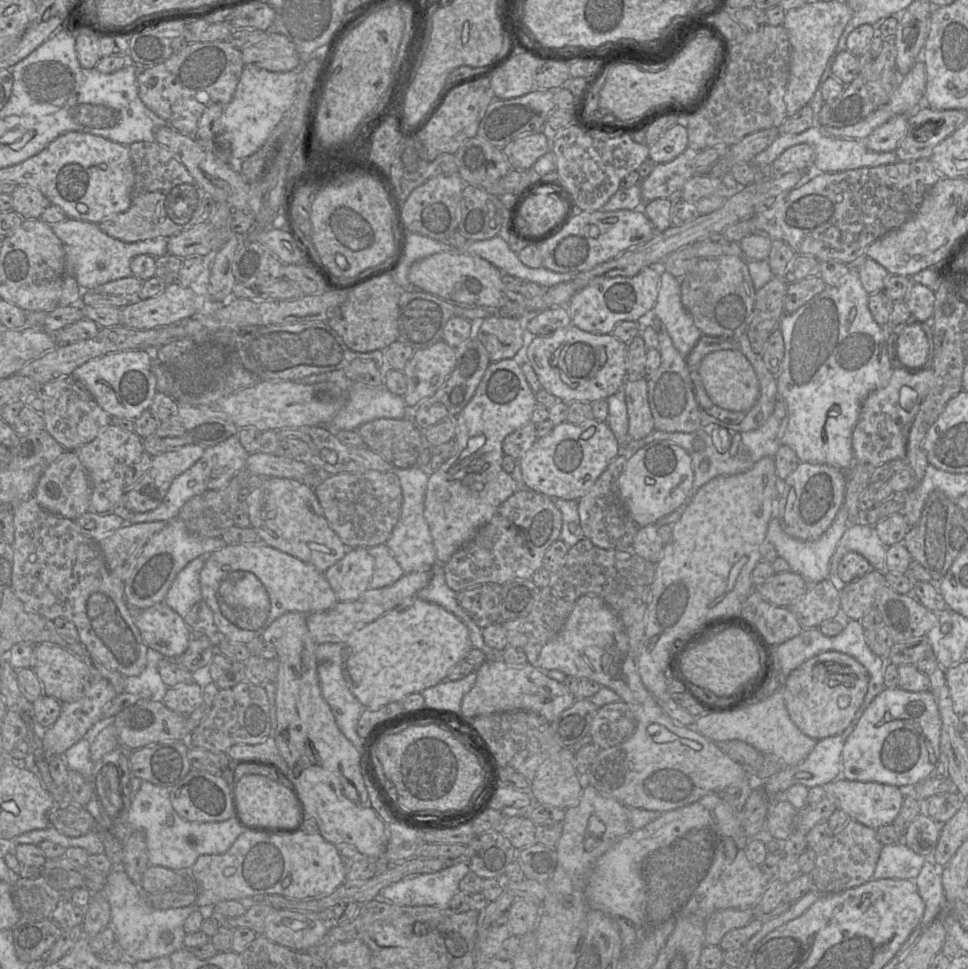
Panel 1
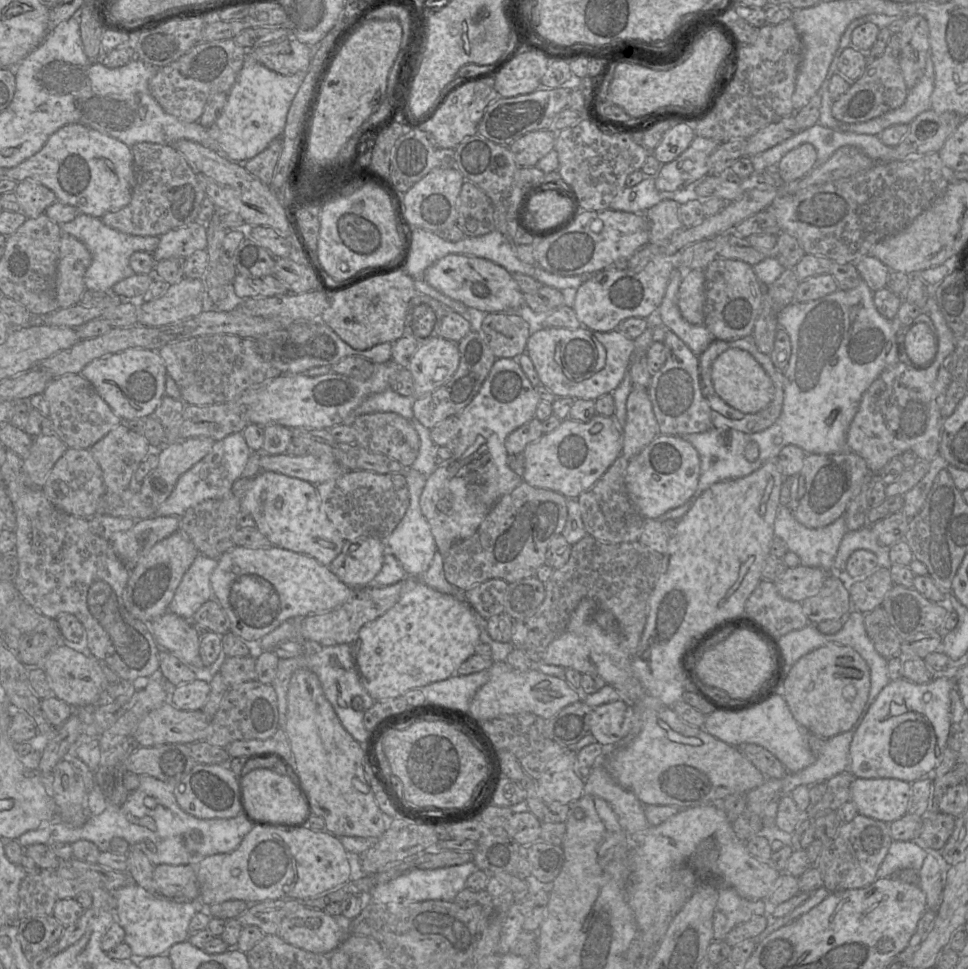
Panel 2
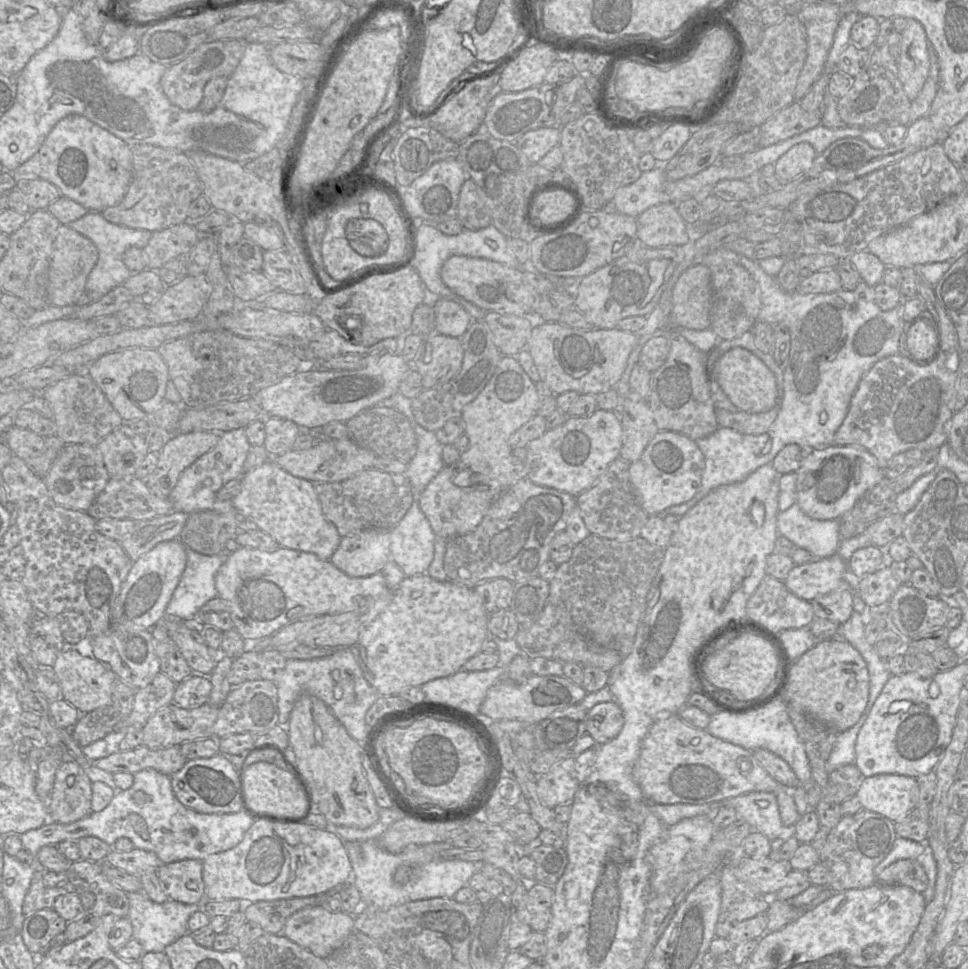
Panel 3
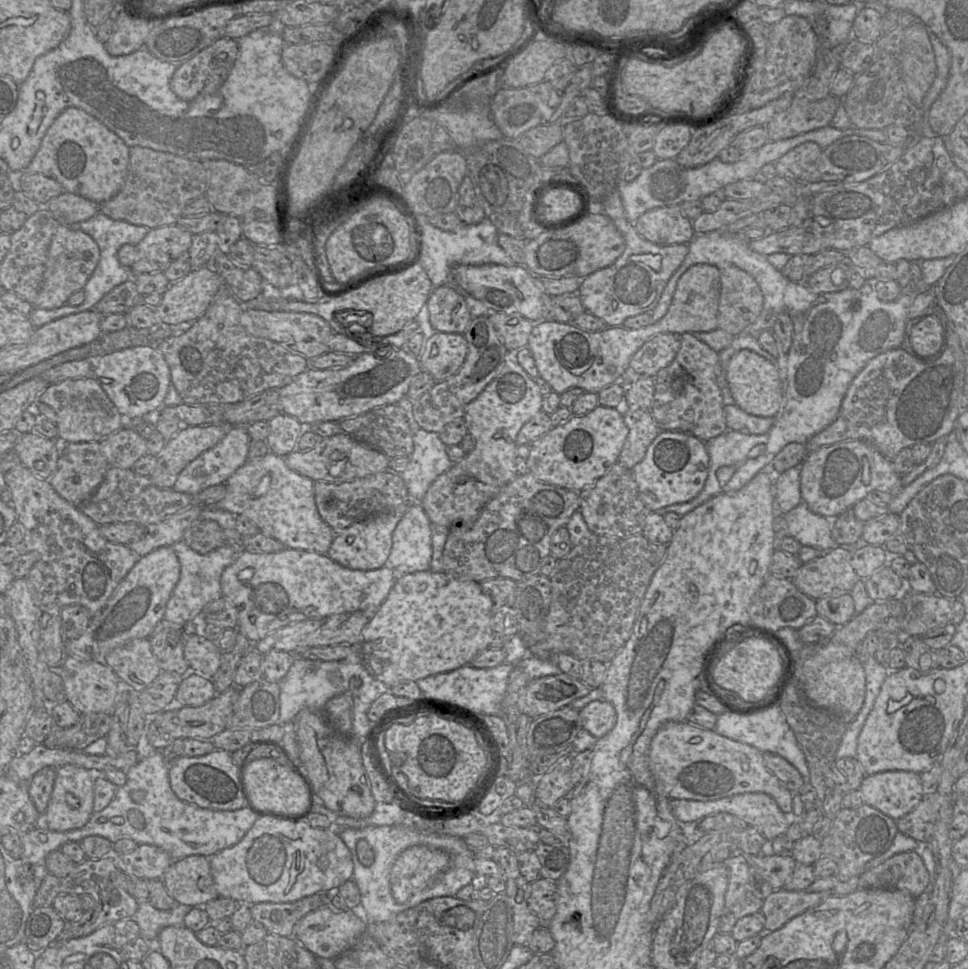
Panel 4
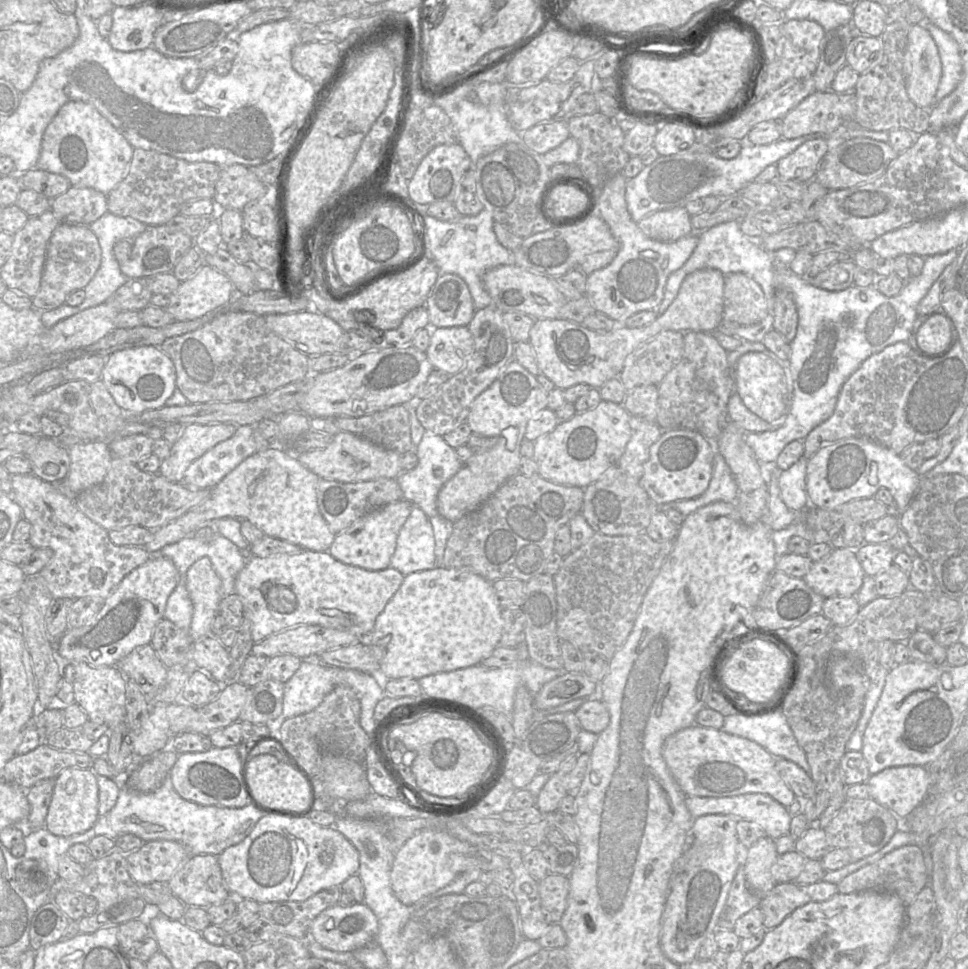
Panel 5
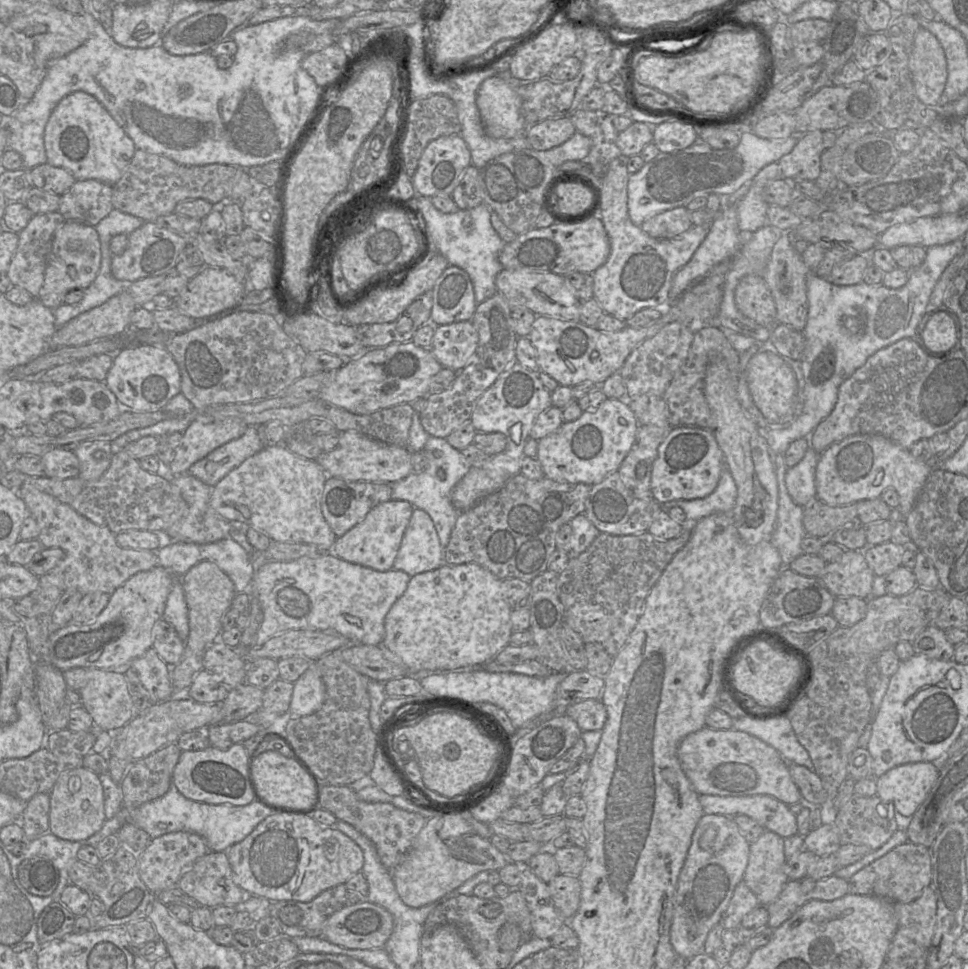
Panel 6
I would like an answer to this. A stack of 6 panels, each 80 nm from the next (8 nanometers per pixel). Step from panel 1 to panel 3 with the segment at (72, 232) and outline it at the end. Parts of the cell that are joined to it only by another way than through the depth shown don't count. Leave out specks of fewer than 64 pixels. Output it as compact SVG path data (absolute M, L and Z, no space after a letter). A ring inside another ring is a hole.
M98 211L88 212L78 220L69 223L68 226L90 239L99 252L98 260L88 276L85 287L91 292L92 302L98 301L113 288L123 285L133 274L123 262L124 251L131 246L144 248L152 235L149 230L133 229L109 222Z

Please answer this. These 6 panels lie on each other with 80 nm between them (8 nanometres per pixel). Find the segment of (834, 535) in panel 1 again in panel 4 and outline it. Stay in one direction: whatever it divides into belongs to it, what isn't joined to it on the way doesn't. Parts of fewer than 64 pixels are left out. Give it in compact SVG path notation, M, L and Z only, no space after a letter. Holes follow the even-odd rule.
M805 503L783 514L783 520L788 536L795 538L802 546L821 552L836 546L831 535L831 519L812 512Z

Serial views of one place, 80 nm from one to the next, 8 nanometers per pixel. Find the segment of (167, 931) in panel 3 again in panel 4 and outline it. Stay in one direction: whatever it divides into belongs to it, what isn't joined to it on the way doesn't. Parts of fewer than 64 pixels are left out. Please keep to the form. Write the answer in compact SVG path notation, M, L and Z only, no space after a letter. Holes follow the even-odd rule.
M139 901L138 909L132 918L139 926L140 936L156 947L161 930L168 926L183 926L184 918L191 908L177 904L171 910L158 910L149 901Z

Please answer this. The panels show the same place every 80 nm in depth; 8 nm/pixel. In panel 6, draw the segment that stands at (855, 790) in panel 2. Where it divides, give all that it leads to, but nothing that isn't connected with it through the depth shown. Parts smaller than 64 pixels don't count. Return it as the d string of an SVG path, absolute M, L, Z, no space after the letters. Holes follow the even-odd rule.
M913 762L891 768L877 777L876 795L910 818L923 803L939 776L939 763Z

